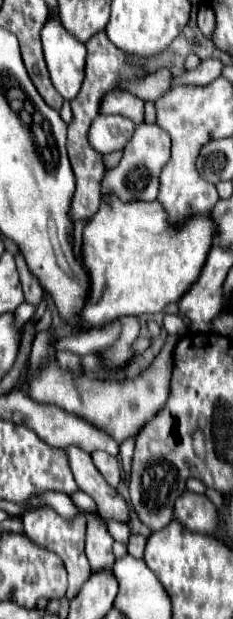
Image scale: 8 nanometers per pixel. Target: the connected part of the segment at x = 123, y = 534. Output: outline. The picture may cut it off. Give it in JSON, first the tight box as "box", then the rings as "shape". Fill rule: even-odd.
{"box":[103,519,131,543],"shape":[[[103,519],[103,523],[105,523],[107,531],[111,531],[114,540],[127,543],[127,539],[129,539],[131,532],[125,523],[115,523],[113,519]]]}

